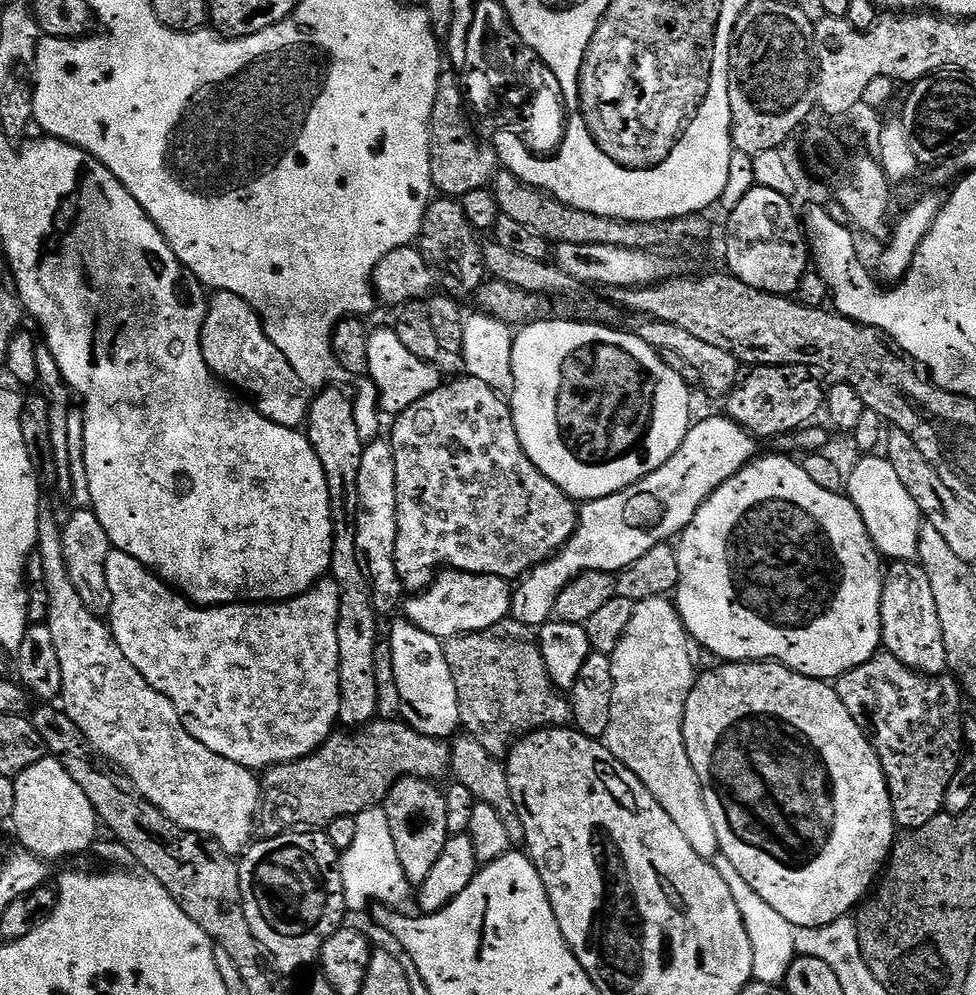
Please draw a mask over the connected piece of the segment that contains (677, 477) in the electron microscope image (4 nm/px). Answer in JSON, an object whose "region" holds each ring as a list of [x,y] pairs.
{"region":[[[727,415],[708,416],[705,420],[697,419],[689,428],[682,446],[678,446],[676,453],[662,467],[636,484],[631,484],[629,488],[623,488],[621,492],[615,492],[606,498],[589,500],[579,509],[576,532],[566,547],[561,548],[551,560],[544,561],[537,568],[531,568],[515,585],[512,593],[511,619],[526,625],[543,626],[555,613],[558,594],[562,594],[565,586],[575,577],[586,572],[619,574],[634,562],[638,562],[642,554],[654,550],[654,546],[679,537],[684,527],[694,518],[696,511],[708,501],[710,494],[714,494],[718,486],[734,478],[734,474],[738,474],[747,464],[757,459],[756,444],[757,437],[746,431],[741,424],[728,419]]]}

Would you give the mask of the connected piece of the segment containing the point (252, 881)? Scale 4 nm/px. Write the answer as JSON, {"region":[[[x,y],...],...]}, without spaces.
{"region":[[[293,830],[283,836],[269,836],[255,841],[239,861],[240,893],[244,899],[246,922],[258,938],[267,959],[281,977],[289,978],[307,964],[315,965],[322,946],[345,923],[344,883],[340,869],[341,853],[336,852],[329,833],[324,830]]]}

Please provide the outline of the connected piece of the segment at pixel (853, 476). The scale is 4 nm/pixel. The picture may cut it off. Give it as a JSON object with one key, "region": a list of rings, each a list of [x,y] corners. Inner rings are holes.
{"region":[[[866,456],[860,459],[847,473],[844,492],[862,514],[871,540],[885,559],[894,562],[897,560],[915,561],[919,557],[918,538],[924,519],[920,507],[907,493],[902,478],[895,473],[894,466],[891,466],[887,457]]]}

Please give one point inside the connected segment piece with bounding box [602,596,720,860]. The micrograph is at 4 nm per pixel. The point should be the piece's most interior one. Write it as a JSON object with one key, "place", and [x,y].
{"place":[653,674]}

